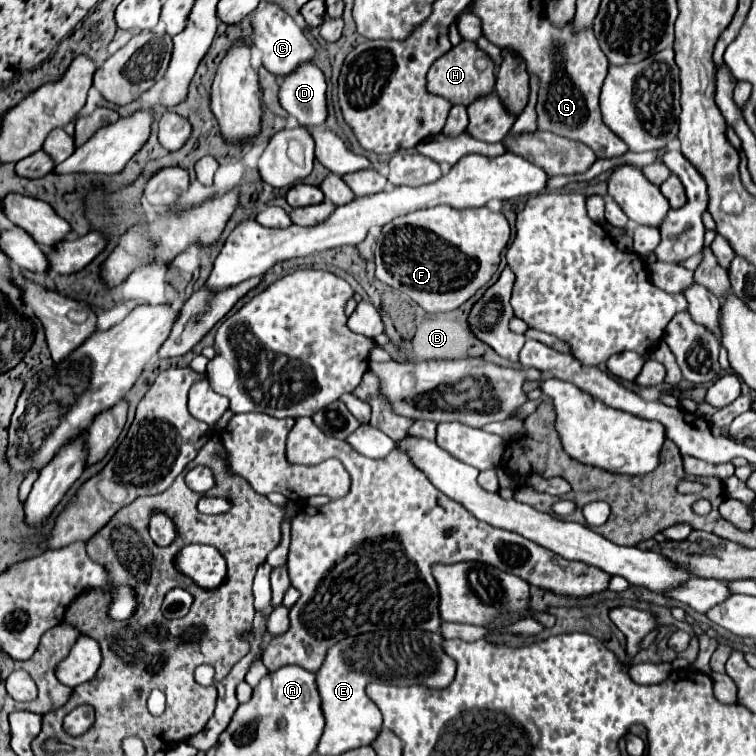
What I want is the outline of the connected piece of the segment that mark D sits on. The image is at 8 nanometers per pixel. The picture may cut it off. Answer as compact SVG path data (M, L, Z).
M302 63L292 75L280 81L280 105L288 111L288 115L296 117L296 121L308 129L318 129L326 119L326 81L324 73L314 63Z

